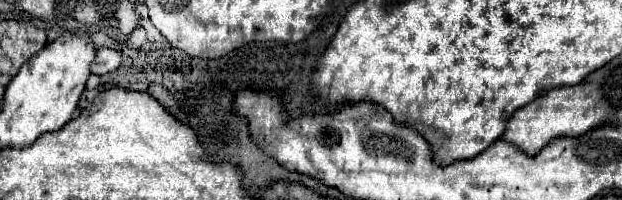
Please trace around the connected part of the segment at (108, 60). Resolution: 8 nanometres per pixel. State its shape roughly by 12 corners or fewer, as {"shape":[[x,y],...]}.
{"shape":[[99,49],[91,73],[105,75],[121,65],[121,53]]}

